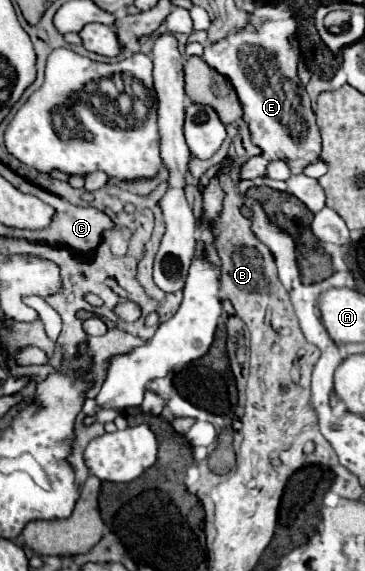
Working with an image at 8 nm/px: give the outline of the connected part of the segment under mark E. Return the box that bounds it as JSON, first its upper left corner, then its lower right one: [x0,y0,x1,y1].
[202,16,320,174]

